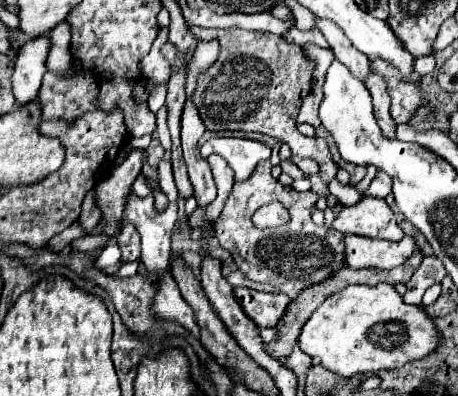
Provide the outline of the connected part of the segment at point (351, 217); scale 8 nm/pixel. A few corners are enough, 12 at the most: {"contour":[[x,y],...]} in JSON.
{"contour":[[383,198],[345,206],[331,224],[343,234],[401,240]]}

